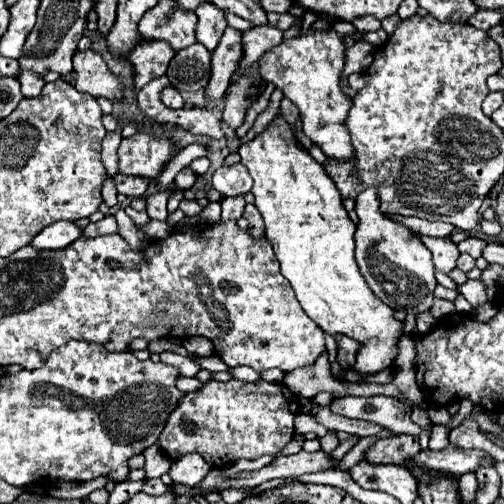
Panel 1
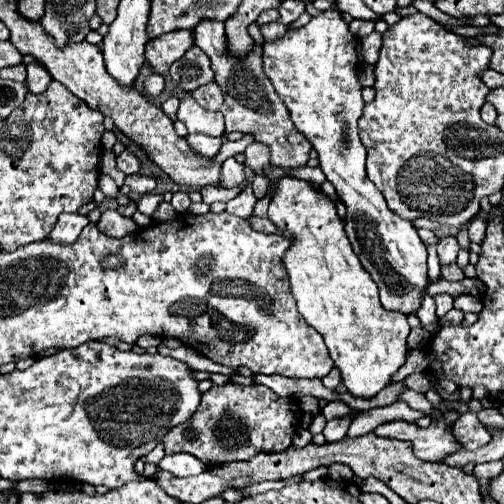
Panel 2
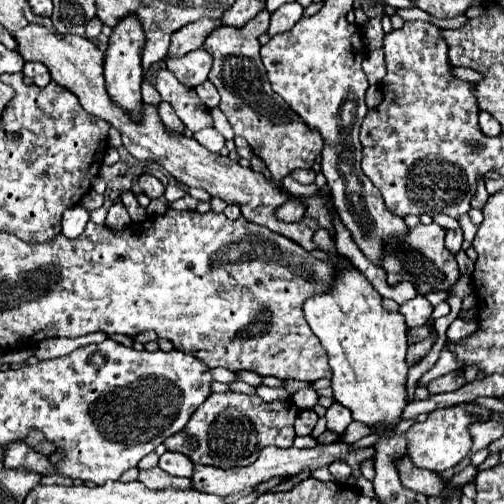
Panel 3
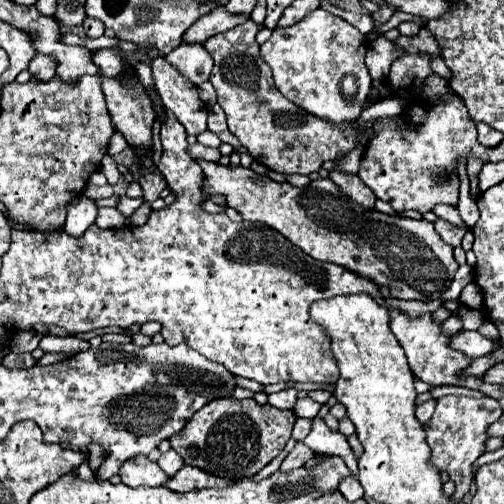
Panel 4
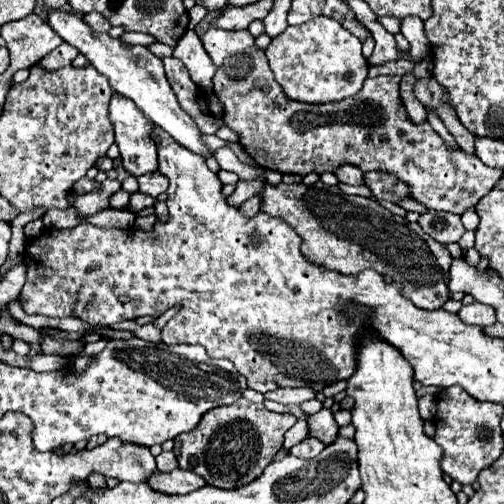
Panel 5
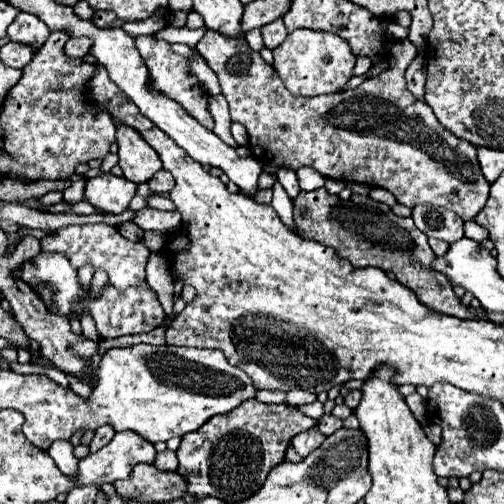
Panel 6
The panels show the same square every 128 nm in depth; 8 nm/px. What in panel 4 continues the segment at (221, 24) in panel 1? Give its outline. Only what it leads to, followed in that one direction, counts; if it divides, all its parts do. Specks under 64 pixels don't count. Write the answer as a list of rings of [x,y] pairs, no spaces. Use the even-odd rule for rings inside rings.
[[[248,18],[244,24],[214,34],[204,42],[204,48],[214,58],[214,68],[210,74],[210,82],[218,94],[218,104],[226,112],[228,128],[230,132],[240,140],[240,144],[252,154],[252,158],[260,164],[264,164],[270,170],[282,172],[282,174],[312,174],[318,172],[322,162],[334,160],[340,154],[348,154],[354,150],[356,140],[366,144],[366,140],[372,136],[372,124],[370,120],[362,134],[356,136],[356,122],[348,128],[336,128],[330,122],[316,118],[296,104],[288,102],[274,86],[270,66],[260,58],[256,34],[262,30],[262,24],[256,24],[252,18]]]

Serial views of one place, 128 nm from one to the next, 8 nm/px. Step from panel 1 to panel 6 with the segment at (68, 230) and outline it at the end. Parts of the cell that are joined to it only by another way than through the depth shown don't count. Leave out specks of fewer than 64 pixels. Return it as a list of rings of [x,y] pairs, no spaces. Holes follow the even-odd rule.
[[[102,174],[86,182],[84,200],[104,212],[122,214],[124,210],[128,210],[128,204],[134,194],[136,194],[134,182],[114,174]]]

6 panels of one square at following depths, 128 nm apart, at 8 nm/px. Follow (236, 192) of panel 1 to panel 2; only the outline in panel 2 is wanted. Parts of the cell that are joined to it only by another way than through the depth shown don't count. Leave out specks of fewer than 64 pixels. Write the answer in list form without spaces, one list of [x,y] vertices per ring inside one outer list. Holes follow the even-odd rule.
[[[228,158],[222,164],[222,176],[220,176],[220,186],[222,188],[236,188],[246,180],[244,176],[244,166],[238,164],[234,158]]]

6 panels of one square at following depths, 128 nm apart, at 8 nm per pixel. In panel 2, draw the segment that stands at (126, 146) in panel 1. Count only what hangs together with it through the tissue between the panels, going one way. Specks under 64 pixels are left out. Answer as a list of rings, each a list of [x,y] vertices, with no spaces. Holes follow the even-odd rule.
[[[124,148],[124,152],[118,156],[118,168],[124,172],[124,174],[138,174],[140,172],[140,160],[138,160],[138,156],[132,152],[132,150],[128,150],[128,148]]]

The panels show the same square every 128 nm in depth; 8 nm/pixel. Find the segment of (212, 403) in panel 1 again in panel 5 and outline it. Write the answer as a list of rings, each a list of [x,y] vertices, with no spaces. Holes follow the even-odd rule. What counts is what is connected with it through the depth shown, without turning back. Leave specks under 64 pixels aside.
[[[240,398],[236,404],[224,406],[224,408],[212,408],[208,416],[202,416],[200,424],[192,432],[184,432],[184,436],[176,436],[180,440],[178,444],[178,464],[184,470],[192,470],[200,474],[206,484],[218,486],[218,488],[238,488],[244,486],[252,480],[256,480],[262,470],[274,460],[278,450],[282,448],[284,442],[284,432],[294,426],[298,418],[294,414],[278,414],[266,410],[262,404],[252,404],[244,398]]]

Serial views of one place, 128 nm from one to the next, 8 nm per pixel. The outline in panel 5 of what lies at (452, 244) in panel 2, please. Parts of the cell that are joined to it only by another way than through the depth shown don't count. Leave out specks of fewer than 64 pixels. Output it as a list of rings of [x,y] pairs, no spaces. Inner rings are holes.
[[[430,210],[430,212],[422,214],[418,222],[426,234],[430,234],[434,240],[438,240],[442,244],[458,242],[462,238],[462,234],[466,232],[460,222],[460,216],[452,214],[452,212]]]

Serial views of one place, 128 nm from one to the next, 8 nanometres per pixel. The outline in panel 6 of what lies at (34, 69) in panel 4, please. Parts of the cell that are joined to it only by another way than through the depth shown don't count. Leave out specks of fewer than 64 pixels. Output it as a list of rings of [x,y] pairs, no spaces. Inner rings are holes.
[[[70,38],[64,46],[64,54],[68,58],[84,58],[90,50],[90,40],[88,38]]]

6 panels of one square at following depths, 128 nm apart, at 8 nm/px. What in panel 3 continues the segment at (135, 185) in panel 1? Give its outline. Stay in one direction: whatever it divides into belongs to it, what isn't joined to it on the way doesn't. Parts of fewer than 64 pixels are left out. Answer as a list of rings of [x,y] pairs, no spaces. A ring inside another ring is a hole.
[[[142,174],[142,176],[138,178],[138,186],[140,186],[140,190],[142,190],[148,198],[158,198],[158,196],[164,194],[164,186],[160,184],[160,180],[154,178],[154,176],[150,176],[150,174]]]

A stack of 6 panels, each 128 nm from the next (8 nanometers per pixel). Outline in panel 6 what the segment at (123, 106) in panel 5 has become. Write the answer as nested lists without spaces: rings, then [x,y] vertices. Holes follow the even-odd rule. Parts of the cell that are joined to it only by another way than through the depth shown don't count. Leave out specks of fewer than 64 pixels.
[[[126,124],[116,126],[116,144],[120,156],[120,168],[124,176],[134,182],[142,184],[148,182],[158,170],[162,170],[162,160],[156,156],[156,150],[140,138],[140,132],[128,128]]]

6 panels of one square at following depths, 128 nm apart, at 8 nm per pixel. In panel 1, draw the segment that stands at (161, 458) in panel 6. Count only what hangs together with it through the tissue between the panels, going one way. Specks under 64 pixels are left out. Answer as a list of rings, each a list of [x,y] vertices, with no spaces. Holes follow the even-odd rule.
[[[186,454],[180,456],[176,462],[172,462],[170,468],[170,478],[174,484],[184,484],[184,486],[196,486],[204,476],[210,472],[210,464],[198,456],[198,454]]]

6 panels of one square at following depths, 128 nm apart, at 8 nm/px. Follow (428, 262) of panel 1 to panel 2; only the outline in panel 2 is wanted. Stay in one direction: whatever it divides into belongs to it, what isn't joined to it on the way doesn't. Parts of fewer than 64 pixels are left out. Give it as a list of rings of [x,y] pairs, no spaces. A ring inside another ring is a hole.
[[[336,6],[322,12],[320,16],[312,18],[306,26],[298,30],[288,30],[280,40],[264,44],[264,74],[270,78],[274,90],[290,110],[290,118],[294,126],[310,140],[310,144],[318,150],[320,168],[326,178],[334,184],[338,196],[346,204],[346,234],[348,240],[362,262],[364,270],[376,280],[380,290],[380,302],[386,310],[396,310],[402,314],[412,314],[420,308],[426,288],[430,284],[428,268],[426,268],[426,246],[420,240],[418,232],[414,230],[412,222],[402,220],[392,210],[386,208],[386,200],[382,192],[366,178],[366,148],[358,138],[358,118],[362,116],[364,100],[360,96],[360,82],[358,82],[358,58],[356,58],[358,38],[348,32],[348,24],[340,18]]]

